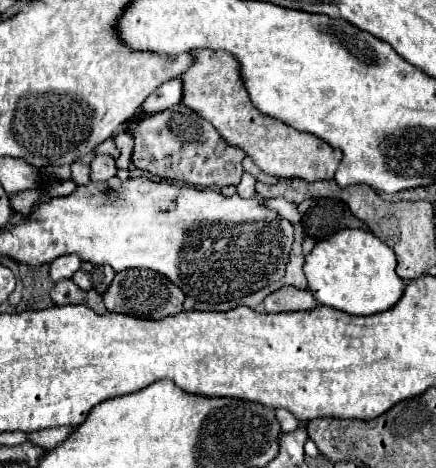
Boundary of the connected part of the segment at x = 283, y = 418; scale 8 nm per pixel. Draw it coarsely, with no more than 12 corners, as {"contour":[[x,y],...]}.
{"contour":[[277,410],[277,418],[281,432],[297,430],[299,422],[295,416],[285,410]]}

